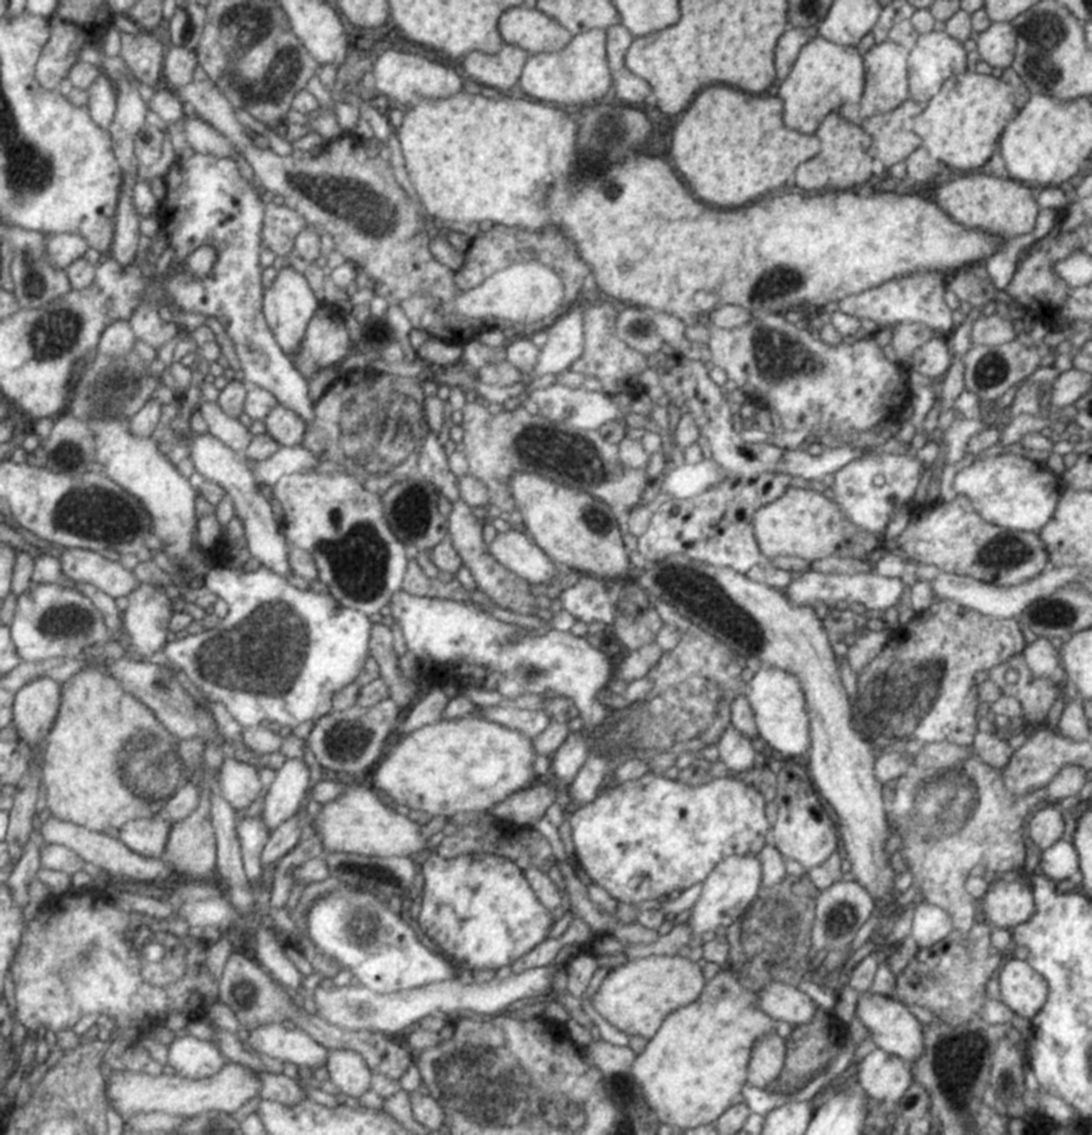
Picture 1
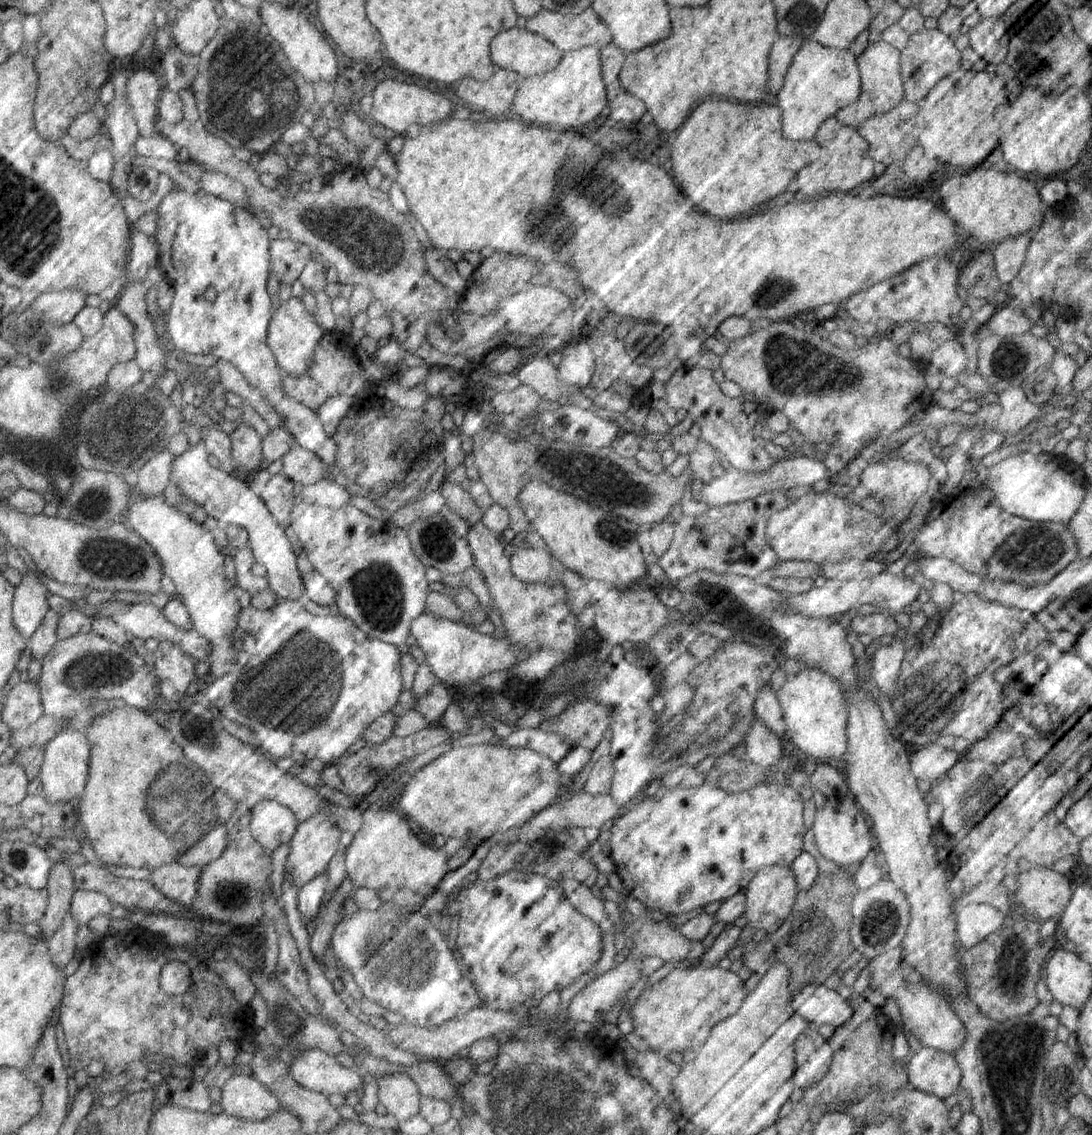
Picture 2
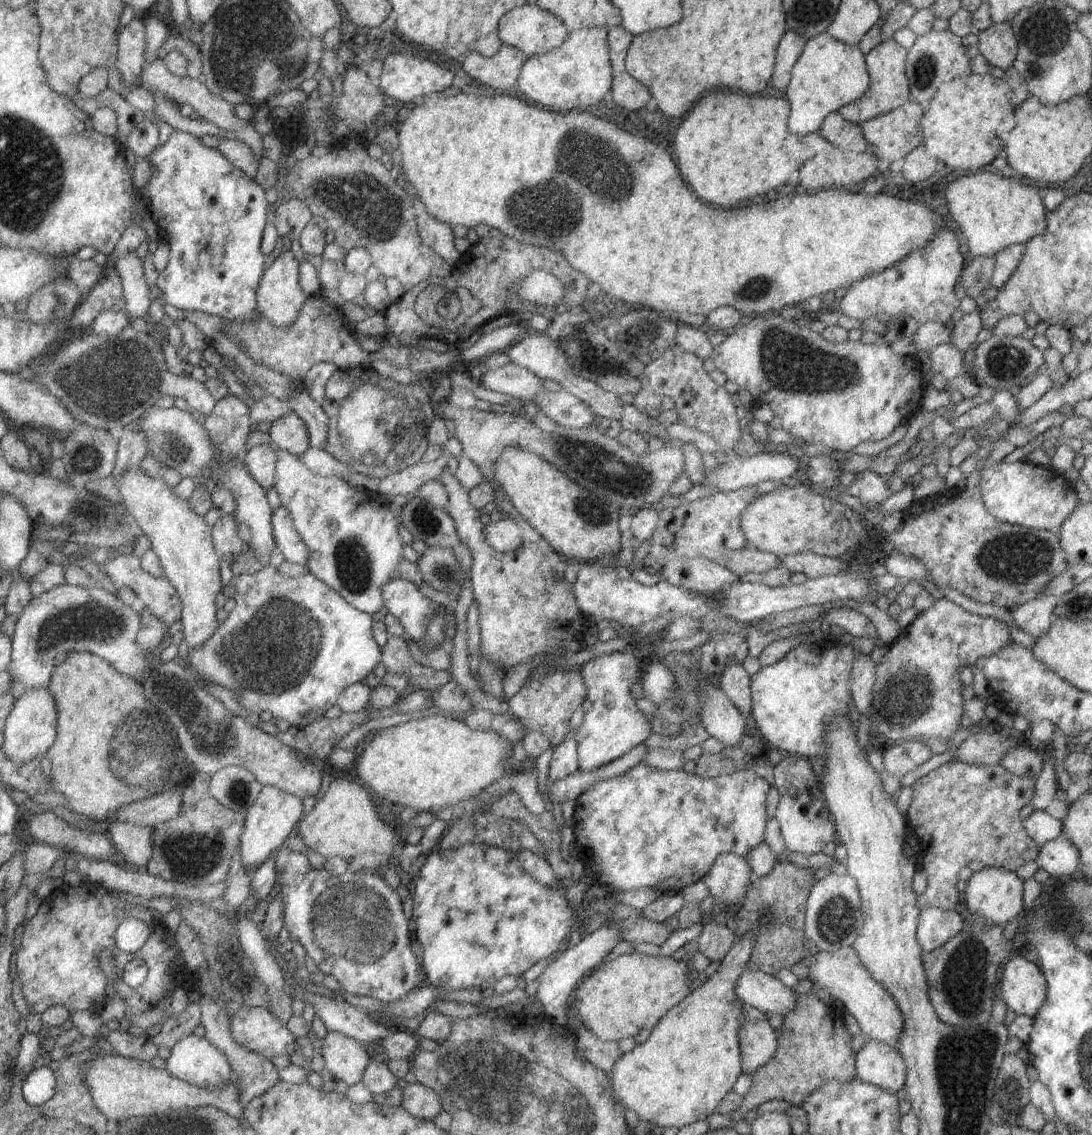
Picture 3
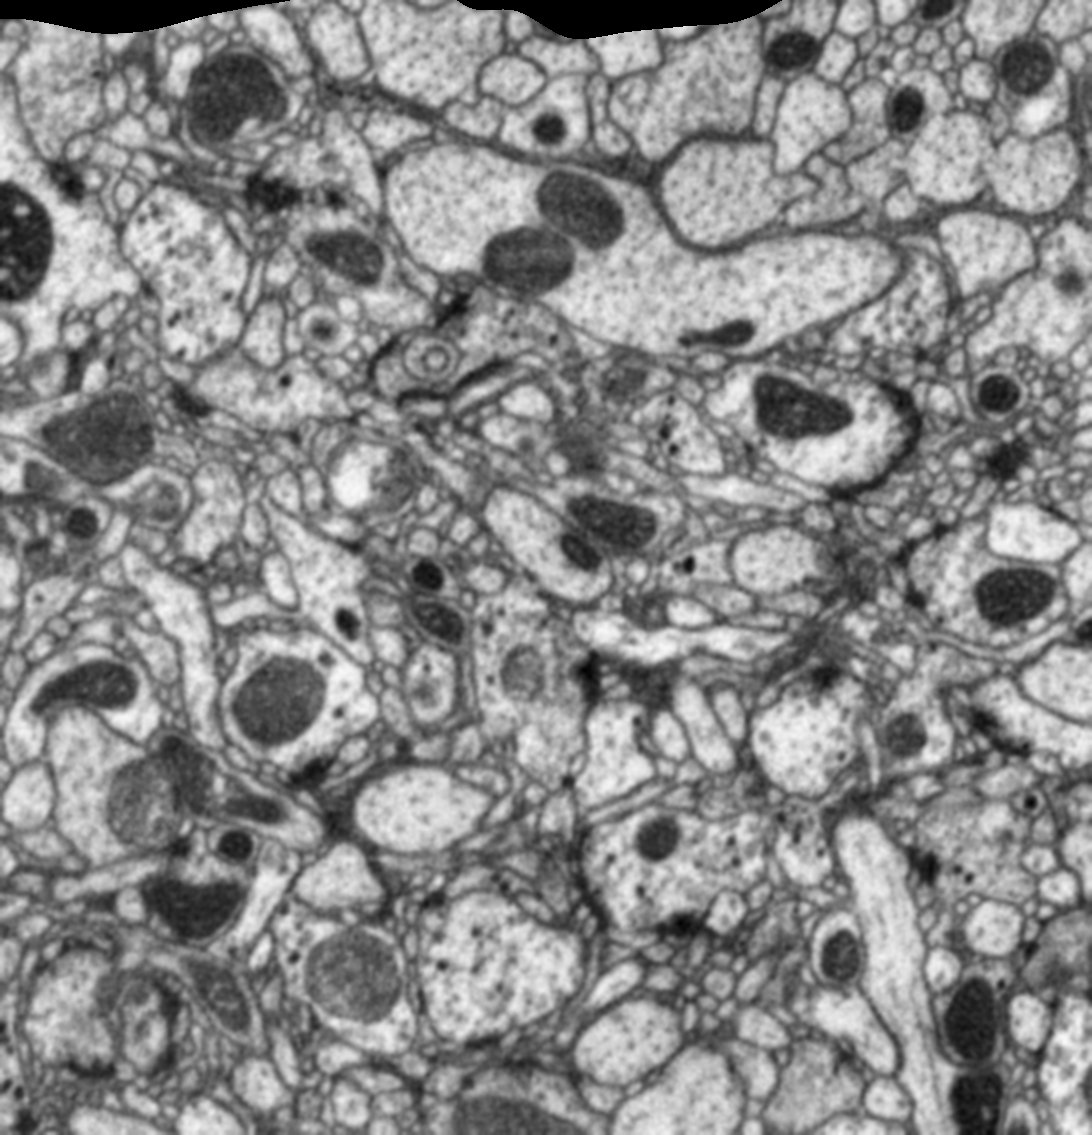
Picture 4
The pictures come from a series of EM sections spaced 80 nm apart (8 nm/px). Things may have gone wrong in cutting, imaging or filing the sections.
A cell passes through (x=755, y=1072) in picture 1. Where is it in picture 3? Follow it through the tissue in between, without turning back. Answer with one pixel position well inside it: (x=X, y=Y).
(x=757, y=1041)

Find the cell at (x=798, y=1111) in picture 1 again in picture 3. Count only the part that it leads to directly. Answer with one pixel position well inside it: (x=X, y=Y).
(x=772, y=1128)

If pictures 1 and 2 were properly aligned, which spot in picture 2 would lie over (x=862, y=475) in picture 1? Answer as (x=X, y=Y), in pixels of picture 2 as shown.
(x=879, y=477)

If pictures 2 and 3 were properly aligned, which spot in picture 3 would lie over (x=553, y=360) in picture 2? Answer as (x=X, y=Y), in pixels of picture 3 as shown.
(x=544, y=339)

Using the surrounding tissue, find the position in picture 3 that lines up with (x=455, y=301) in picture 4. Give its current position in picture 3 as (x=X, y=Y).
(x=469, y=251)

